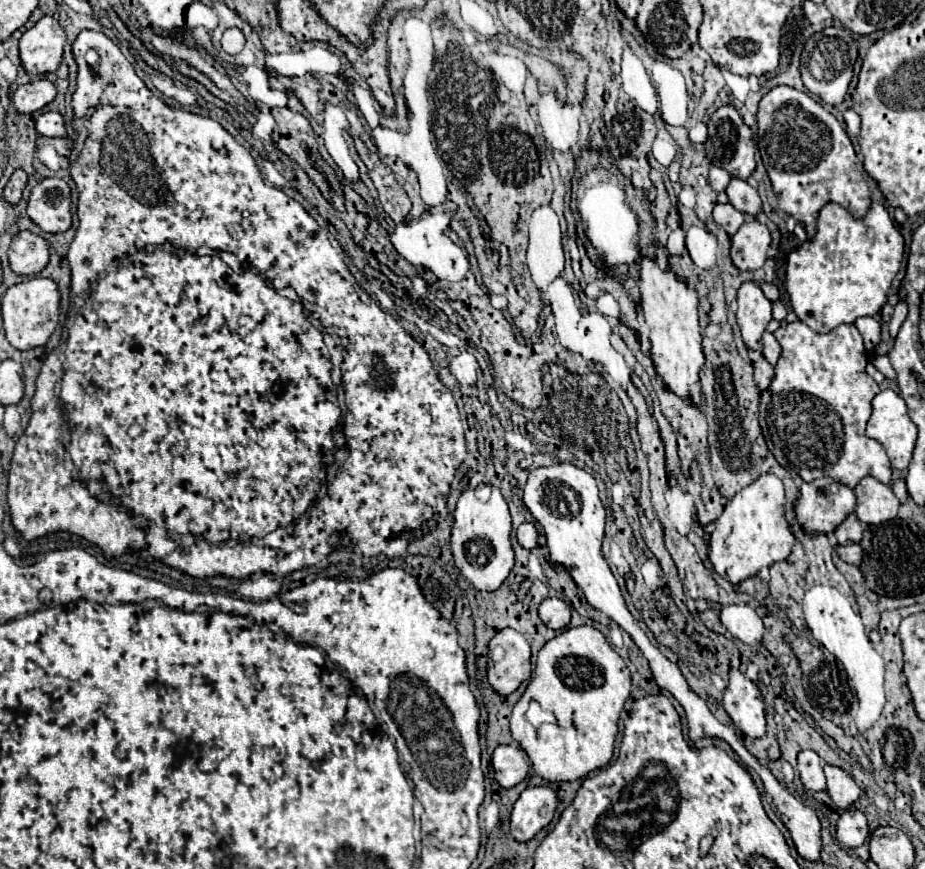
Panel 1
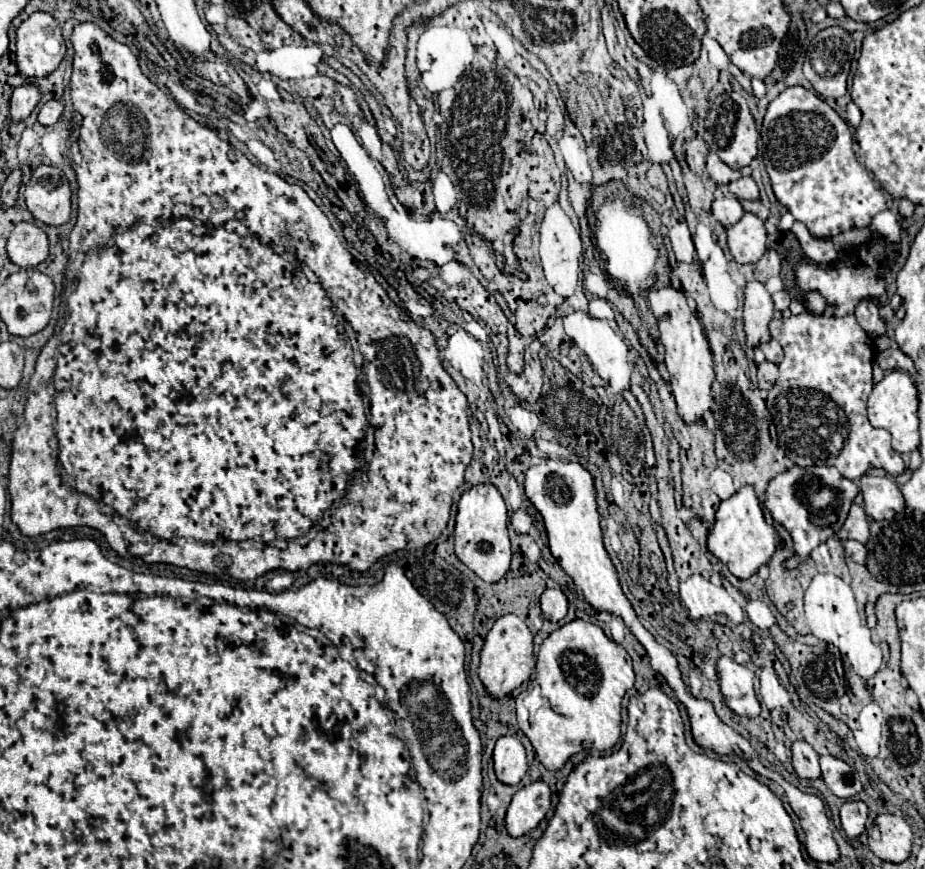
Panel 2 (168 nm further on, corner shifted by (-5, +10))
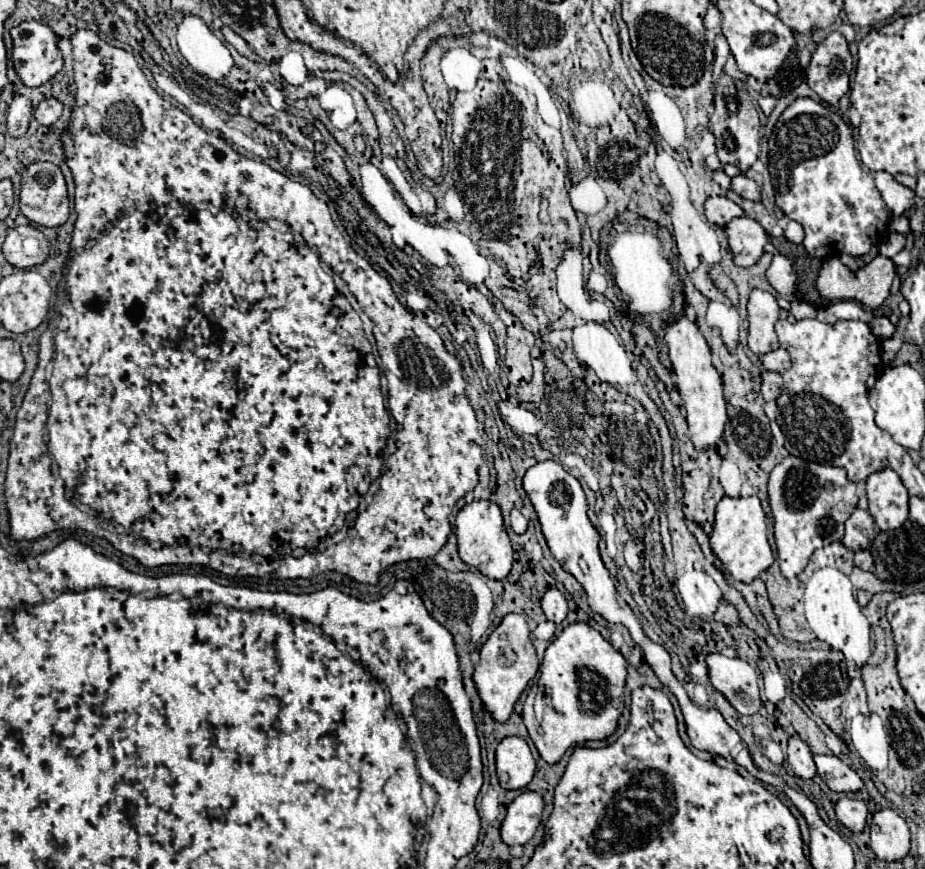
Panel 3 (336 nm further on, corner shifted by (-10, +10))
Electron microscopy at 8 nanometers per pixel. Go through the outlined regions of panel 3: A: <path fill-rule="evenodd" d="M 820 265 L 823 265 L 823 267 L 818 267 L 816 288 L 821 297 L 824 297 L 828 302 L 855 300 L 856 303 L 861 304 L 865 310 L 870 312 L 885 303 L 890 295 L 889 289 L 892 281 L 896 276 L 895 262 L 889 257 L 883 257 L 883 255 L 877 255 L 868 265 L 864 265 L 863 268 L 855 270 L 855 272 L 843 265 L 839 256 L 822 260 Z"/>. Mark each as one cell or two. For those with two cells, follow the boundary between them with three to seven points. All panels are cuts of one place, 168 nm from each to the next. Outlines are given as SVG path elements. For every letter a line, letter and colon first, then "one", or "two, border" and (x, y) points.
A: one

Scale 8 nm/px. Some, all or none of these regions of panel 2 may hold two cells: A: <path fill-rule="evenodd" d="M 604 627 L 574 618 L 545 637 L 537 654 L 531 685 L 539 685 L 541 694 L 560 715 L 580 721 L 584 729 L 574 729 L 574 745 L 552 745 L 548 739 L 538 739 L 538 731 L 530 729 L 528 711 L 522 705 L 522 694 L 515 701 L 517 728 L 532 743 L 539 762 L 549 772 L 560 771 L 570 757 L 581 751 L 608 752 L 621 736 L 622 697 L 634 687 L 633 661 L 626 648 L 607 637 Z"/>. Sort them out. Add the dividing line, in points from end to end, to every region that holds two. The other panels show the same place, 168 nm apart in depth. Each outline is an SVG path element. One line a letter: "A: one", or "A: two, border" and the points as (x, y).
A: one

